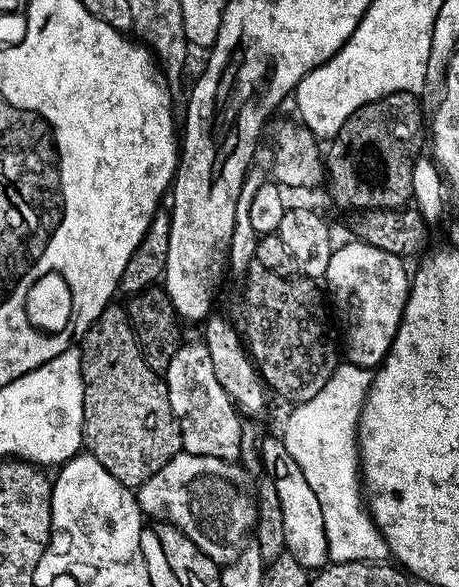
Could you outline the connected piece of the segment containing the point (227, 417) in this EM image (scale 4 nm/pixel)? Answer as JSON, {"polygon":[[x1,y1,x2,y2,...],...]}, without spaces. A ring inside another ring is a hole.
{"polygon":[[180,344,177,355,169,363,165,371,169,403,179,417,179,426,183,436,183,448,193,455,209,455,221,457,226,461,238,458,241,447,243,421,235,407,235,402,217,383,217,374,213,371,213,362,209,359,207,346]]}

